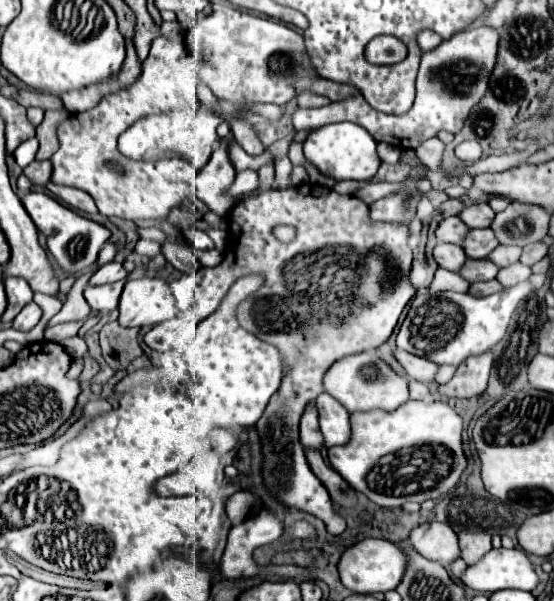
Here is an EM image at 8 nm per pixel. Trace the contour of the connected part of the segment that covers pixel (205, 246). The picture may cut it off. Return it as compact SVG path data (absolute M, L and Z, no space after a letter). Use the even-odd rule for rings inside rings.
M190 226L188 230L184 230L184 236L186 236L188 242L192 242L192 246L196 250L210 250L210 248L214 248L214 242L210 240L210 236L204 230L196 228L196 226Z

